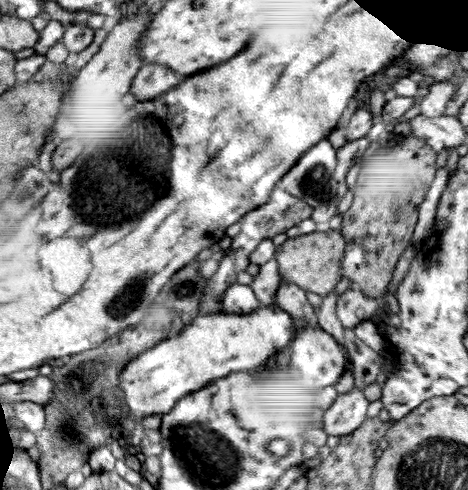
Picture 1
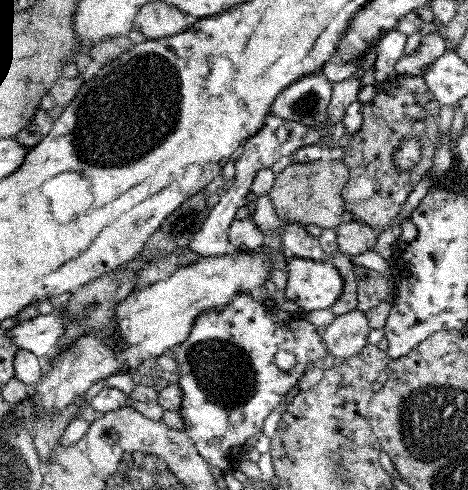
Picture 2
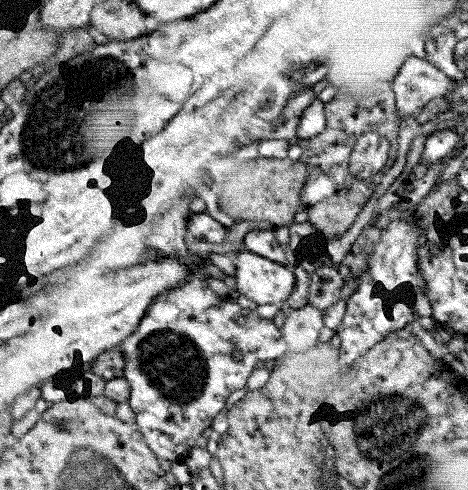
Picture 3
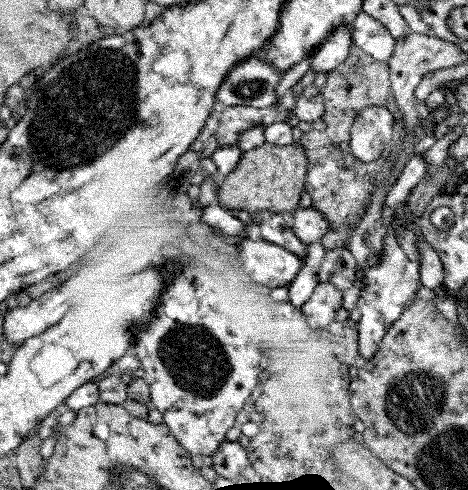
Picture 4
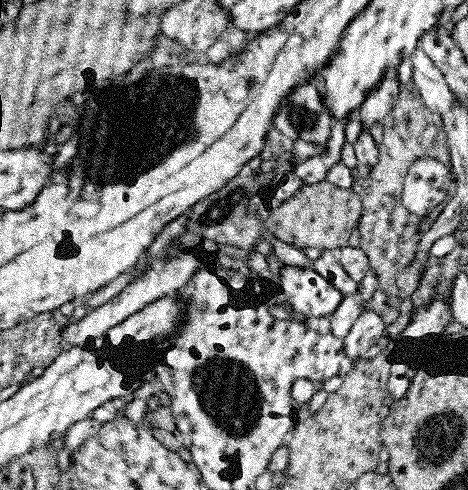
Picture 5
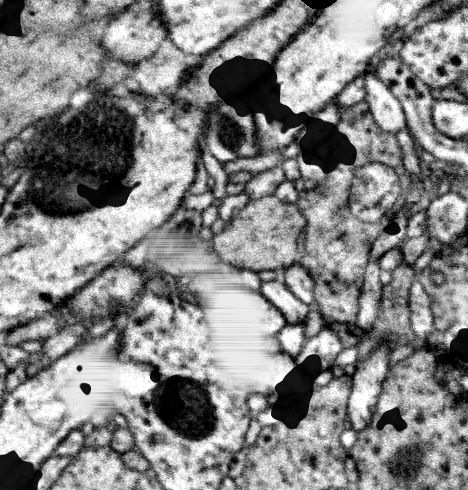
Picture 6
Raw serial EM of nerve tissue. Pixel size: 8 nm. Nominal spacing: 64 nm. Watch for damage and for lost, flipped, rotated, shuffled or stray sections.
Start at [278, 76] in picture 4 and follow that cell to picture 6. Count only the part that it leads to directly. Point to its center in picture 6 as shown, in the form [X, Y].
[233, 133]

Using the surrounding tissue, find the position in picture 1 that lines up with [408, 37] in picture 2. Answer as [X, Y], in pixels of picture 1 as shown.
[411, 101]

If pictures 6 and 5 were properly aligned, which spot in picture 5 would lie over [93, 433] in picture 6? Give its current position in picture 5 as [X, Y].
[131, 405]

